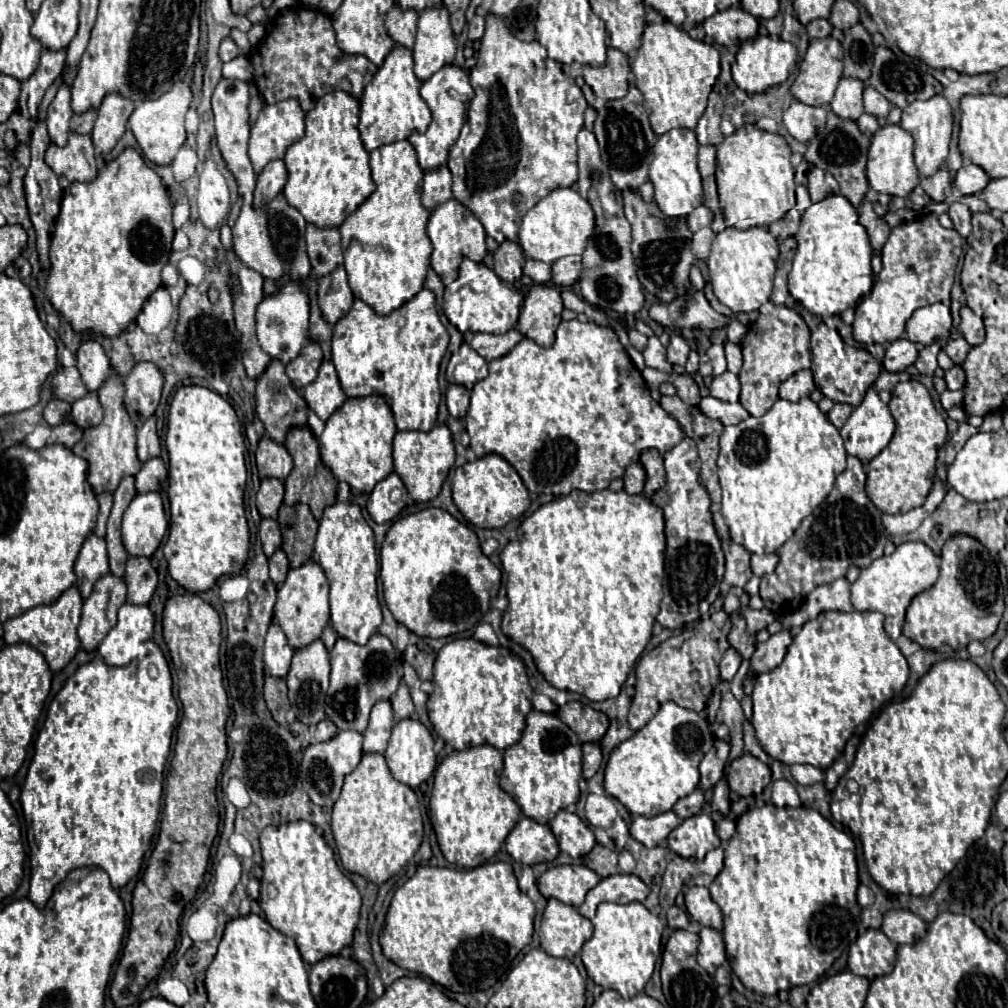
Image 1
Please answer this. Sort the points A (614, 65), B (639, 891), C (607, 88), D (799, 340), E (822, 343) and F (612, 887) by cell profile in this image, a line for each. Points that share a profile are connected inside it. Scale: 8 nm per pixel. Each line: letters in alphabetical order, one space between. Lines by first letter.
A C
B F
D
E

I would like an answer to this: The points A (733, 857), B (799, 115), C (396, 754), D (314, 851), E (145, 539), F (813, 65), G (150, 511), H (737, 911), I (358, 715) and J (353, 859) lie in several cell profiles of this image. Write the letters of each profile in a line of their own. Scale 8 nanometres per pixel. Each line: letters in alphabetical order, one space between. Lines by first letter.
A H
B
C
D
E G
F
I
J

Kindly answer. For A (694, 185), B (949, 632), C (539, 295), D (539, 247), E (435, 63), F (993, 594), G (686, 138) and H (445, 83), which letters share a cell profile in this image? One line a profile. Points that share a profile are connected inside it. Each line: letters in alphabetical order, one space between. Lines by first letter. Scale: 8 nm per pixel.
A G
B F
C
D
E
H

